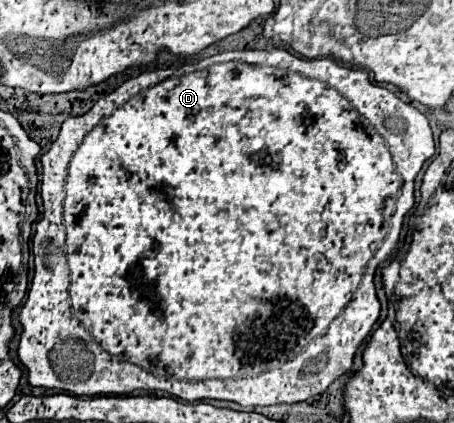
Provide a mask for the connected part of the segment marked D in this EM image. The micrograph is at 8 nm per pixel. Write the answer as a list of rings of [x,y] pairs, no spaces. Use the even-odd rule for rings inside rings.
[[[284,48],[233,50],[224,51],[196,63],[187,62],[180,68],[145,71],[136,78],[130,78],[108,96],[102,96],[86,114],[64,120],[58,140],[50,146],[48,152],[40,156],[40,164],[42,164],[40,196],[44,202],[44,212],[36,224],[36,232],[32,238],[34,278],[28,290],[26,304],[18,312],[22,332],[20,332],[20,344],[16,354],[18,354],[18,360],[28,370],[28,384],[56,388],[78,396],[130,394],[134,390],[164,390],[184,402],[198,402],[198,400],[212,398],[212,400],[236,402],[240,406],[296,404],[324,392],[338,376],[352,370],[352,358],[358,346],[370,334],[372,326],[380,316],[380,302],[374,290],[374,272],[398,246],[404,214],[414,206],[414,178],[420,172],[422,164],[434,154],[434,150],[436,148],[432,140],[432,130],[428,126],[426,116],[420,110],[402,102],[388,88],[372,84],[366,70],[338,64],[332,58],[302,60],[300,56],[290,54]],[[56,348],[58,348],[58,370],[52,358]]]

